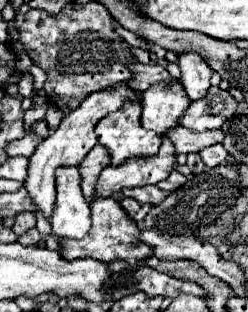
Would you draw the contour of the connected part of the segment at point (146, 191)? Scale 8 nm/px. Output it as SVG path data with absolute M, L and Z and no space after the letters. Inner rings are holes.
M145 185L141 189L123 189L125 197L133 197L141 205L161 205L167 197L165 191L161 191L157 185Z

